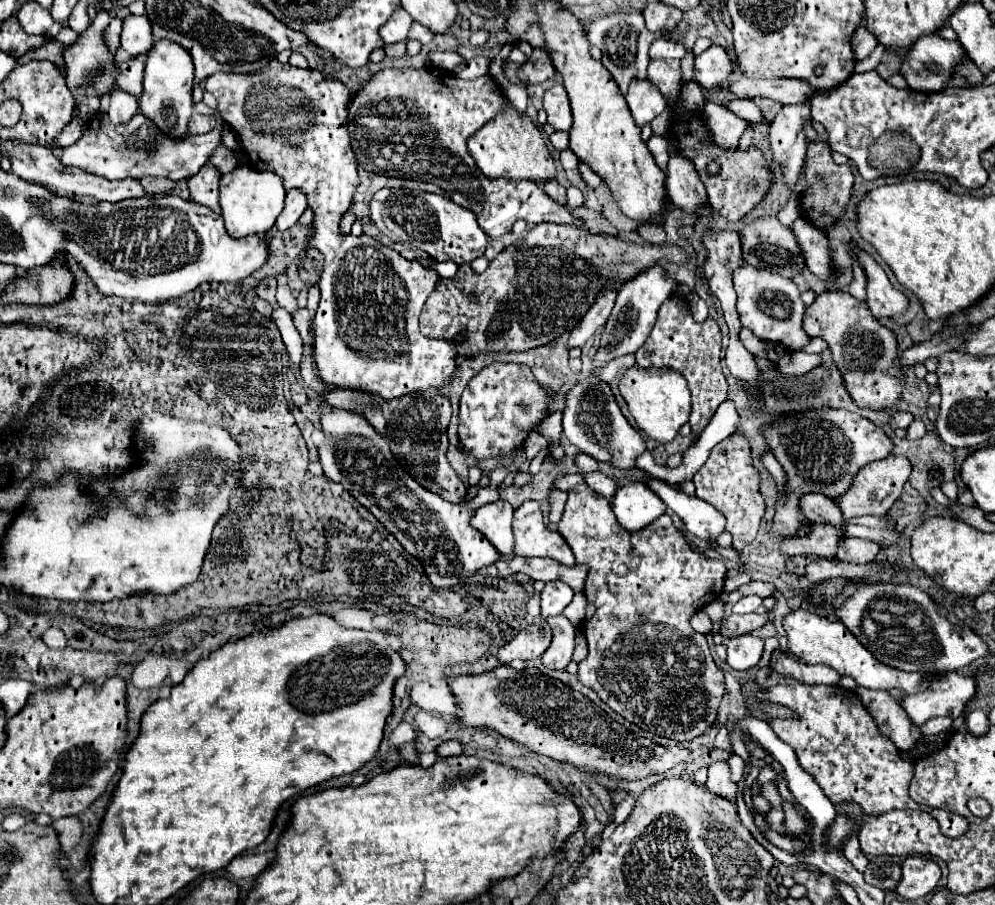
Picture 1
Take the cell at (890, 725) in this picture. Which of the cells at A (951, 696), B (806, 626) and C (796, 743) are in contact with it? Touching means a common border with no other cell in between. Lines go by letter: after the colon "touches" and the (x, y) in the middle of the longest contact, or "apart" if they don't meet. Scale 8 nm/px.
A: touches (905, 714)
B: touches (872, 688)
C: touches (875, 721)

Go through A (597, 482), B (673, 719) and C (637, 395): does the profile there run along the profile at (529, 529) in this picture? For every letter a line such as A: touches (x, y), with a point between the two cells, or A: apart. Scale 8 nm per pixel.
A: apart
B: touches (568, 545)
C: apart

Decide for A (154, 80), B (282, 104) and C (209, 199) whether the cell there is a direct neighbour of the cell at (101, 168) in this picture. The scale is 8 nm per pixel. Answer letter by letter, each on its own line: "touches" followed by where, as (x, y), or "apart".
A: touches (160, 130)
B: touches (217, 105)
C: touches (198, 170)

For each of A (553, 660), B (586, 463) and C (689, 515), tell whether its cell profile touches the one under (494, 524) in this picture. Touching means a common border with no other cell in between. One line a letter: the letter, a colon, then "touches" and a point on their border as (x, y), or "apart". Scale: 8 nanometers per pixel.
A: apart
B: apart
C: apart

